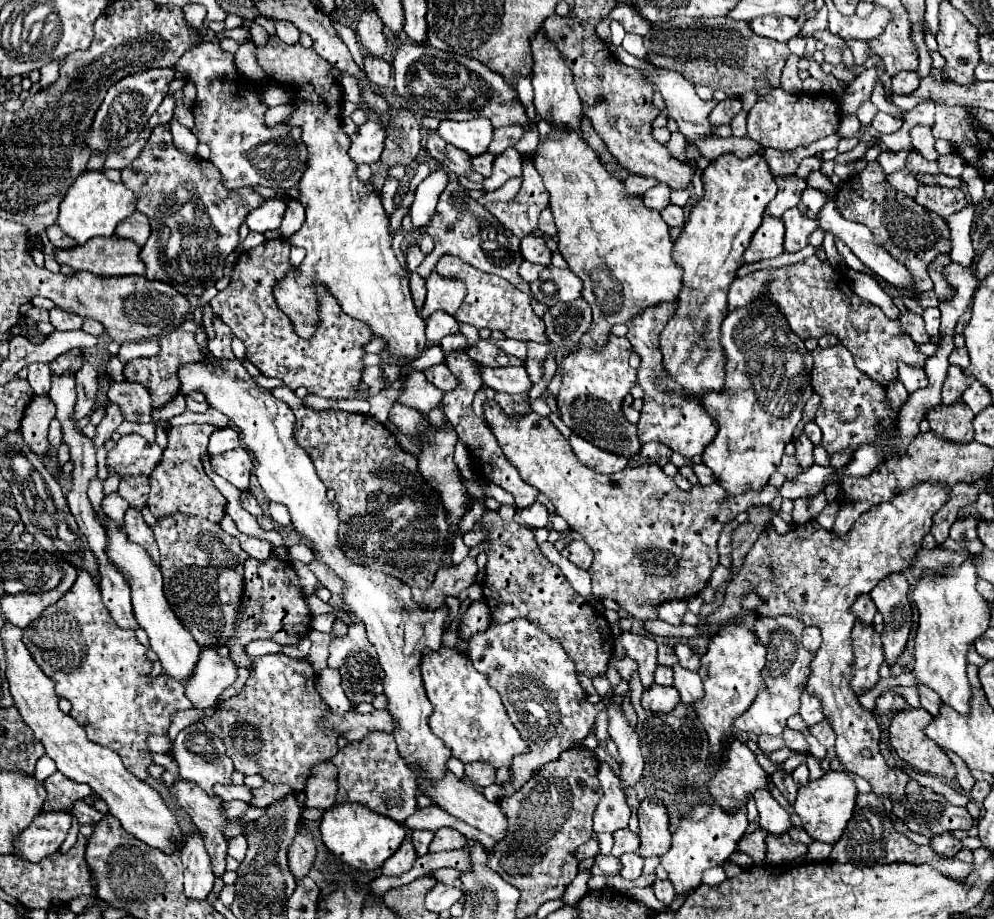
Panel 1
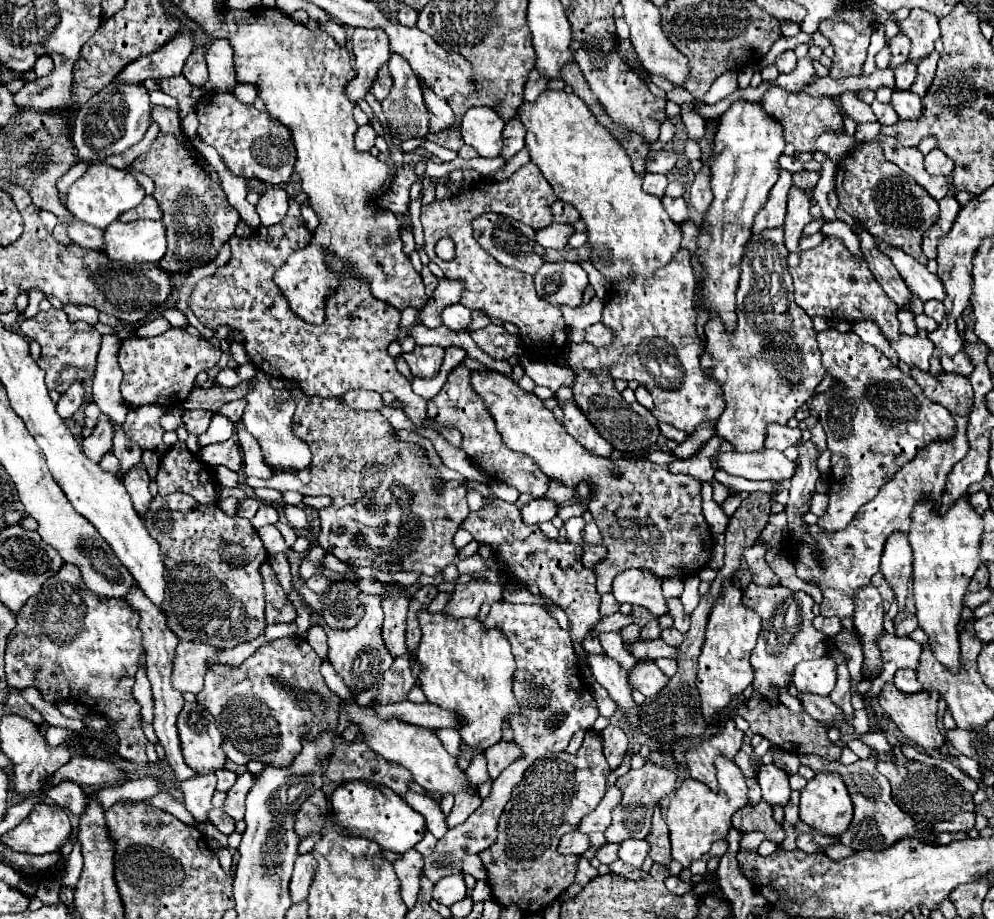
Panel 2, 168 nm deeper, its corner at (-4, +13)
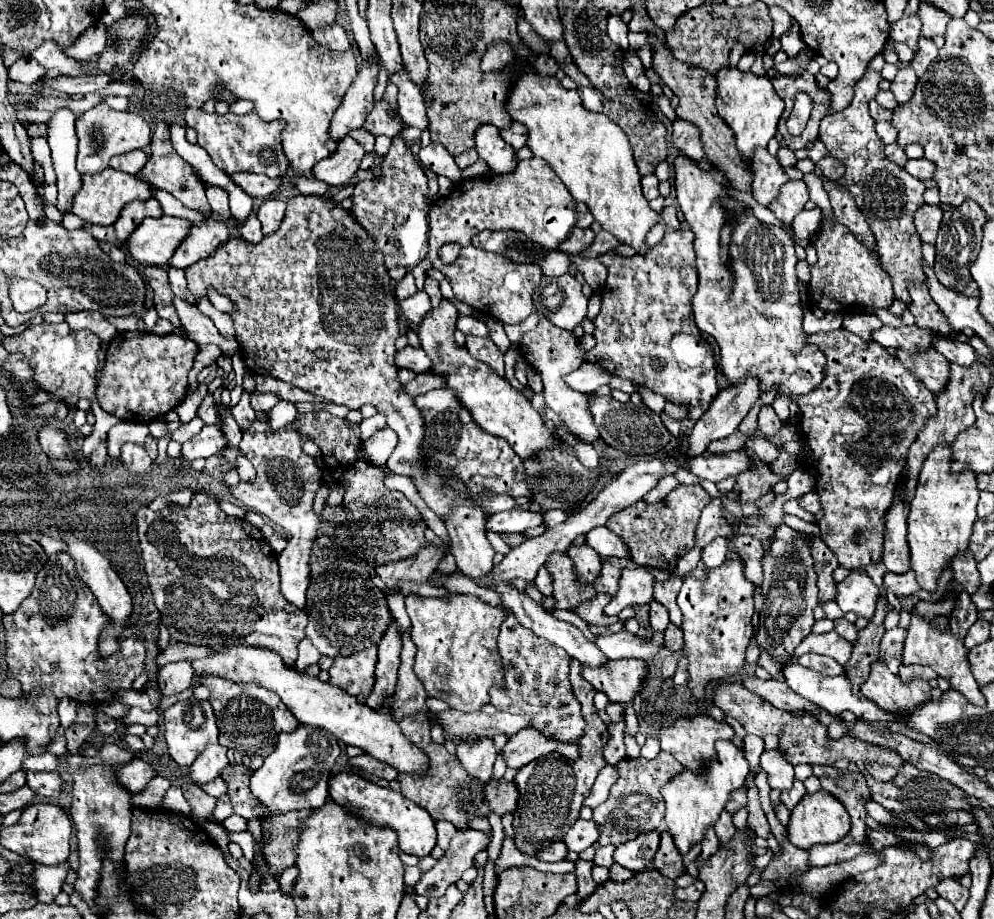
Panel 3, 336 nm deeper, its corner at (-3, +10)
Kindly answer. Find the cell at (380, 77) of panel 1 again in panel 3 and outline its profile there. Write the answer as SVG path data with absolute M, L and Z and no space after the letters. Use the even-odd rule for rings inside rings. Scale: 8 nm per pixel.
M389 83L383 99L369 113L363 129L369 131L369 133L373 133L375 137L377 135L387 135L387 137L397 135L401 131L403 123L397 123L393 117L389 117L387 111L393 109L393 107L397 107L397 87L393 83Z

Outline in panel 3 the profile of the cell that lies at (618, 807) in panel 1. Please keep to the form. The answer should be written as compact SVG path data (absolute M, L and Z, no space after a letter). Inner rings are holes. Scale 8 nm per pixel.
M577 819L577 823L565 833L563 837L563 843L567 845L569 851L575 851L575 853L581 853L583 849L587 849L589 845L593 845L599 837L599 831L597 831L597 825L595 821L583 821L583 819Z

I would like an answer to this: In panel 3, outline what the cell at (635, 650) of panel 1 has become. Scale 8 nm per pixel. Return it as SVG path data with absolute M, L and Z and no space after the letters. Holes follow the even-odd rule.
M653 603L651 605L651 627L653 631L665 631L669 625L669 615L667 615L667 609L661 605L661 603Z

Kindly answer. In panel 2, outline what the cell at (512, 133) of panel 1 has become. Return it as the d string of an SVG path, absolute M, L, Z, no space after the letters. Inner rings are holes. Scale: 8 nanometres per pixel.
M530 72L526 88L524 88L524 102L534 102L542 92L546 92L546 78L542 78L538 72Z

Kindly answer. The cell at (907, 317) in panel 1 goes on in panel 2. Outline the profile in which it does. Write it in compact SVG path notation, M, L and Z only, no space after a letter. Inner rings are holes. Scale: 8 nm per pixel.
M866 230L860 232L860 248L864 252L864 258L870 266L870 272L874 274L874 278L878 280L878 284L882 286L882 290L902 308L902 310L912 310L910 302L912 302L912 292L908 290L908 286L904 284L902 276L898 274L898 270L894 268L894 264L890 262L888 256L884 256L876 244L872 234L868 234Z

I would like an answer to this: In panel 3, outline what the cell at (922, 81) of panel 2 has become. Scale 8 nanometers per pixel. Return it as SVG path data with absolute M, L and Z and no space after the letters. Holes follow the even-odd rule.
M919 37L919 49L915 51L915 57L911 61L911 67L915 69L915 73L921 77L927 69L927 65L937 57L937 47L933 43L933 39L923 39Z

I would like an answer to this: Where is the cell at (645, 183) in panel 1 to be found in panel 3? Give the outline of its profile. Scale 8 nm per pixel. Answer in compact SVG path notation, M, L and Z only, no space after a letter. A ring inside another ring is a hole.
M677 119L673 123L671 143L678 151L689 155L691 159L703 159L703 155L705 155L699 129L695 125L689 125L683 119Z

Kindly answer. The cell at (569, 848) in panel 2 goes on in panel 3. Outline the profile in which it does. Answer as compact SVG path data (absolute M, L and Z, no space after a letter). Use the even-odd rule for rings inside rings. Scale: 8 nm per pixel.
M557 841L557 843L549 845L547 849L539 851L537 853L537 859L541 859L541 861L561 861L565 857L565 853L567 853L565 843L563 841Z

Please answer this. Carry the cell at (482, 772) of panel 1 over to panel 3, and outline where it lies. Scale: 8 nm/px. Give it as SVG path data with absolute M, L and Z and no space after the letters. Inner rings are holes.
M527 727L527 729L521 729L515 737L511 737L503 749L507 767L515 767L515 769L551 752L558 752L569 760L575 760L579 756L579 747L577 744L557 743L541 735L537 729Z

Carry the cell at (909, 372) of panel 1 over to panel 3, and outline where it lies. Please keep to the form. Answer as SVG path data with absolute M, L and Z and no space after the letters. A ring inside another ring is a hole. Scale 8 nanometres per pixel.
M883 325L881 329L875 329L871 335L873 341L877 341L885 349L903 349L903 351L925 351L931 347L933 333L925 331L917 325L909 327L889 327Z

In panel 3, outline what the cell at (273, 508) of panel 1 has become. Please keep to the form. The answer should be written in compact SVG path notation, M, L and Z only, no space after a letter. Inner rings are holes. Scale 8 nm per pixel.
M243 391L241 401L231 409L231 413L233 413L233 417L235 417L235 421L239 423L241 429L247 429L251 425L251 421L255 421L255 411L253 411L253 407L249 403L249 397L251 395L247 391Z

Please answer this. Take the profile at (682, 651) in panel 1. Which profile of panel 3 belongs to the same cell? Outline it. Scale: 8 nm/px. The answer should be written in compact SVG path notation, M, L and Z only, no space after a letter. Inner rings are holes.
M669 577L663 583L661 581L653 583L653 597L655 597L655 601L659 601L659 603L663 603L667 607L673 625L681 625L681 619L683 619L681 609L679 609L677 601L675 601L677 593L679 593L679 587L681 587L681 579L677 579L677 577Z

